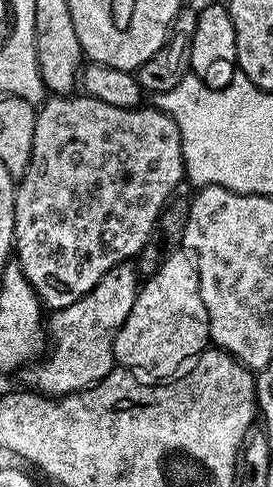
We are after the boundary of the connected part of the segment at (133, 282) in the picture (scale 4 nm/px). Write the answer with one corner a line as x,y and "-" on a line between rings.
130,262
112,266
112,270
108,270
108,274
92,286
92,290
72,302
72,306
49,313
48,351
26,376
30,383
27,385
33,391
47,398
69,396
72,392
83,392
99,384
109,372
114,371
114,339
124,326
140,287
140,275
134,266

